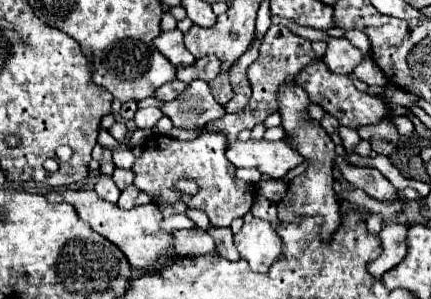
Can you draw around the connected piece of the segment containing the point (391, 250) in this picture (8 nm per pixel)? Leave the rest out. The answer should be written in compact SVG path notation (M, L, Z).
M386 224L380 232L380 244L382 254L368 264L368 272L378 280L386 270L394 268L406 256L406 228L402 228L400 224L392 226L392 244L390 244L390 224Z

